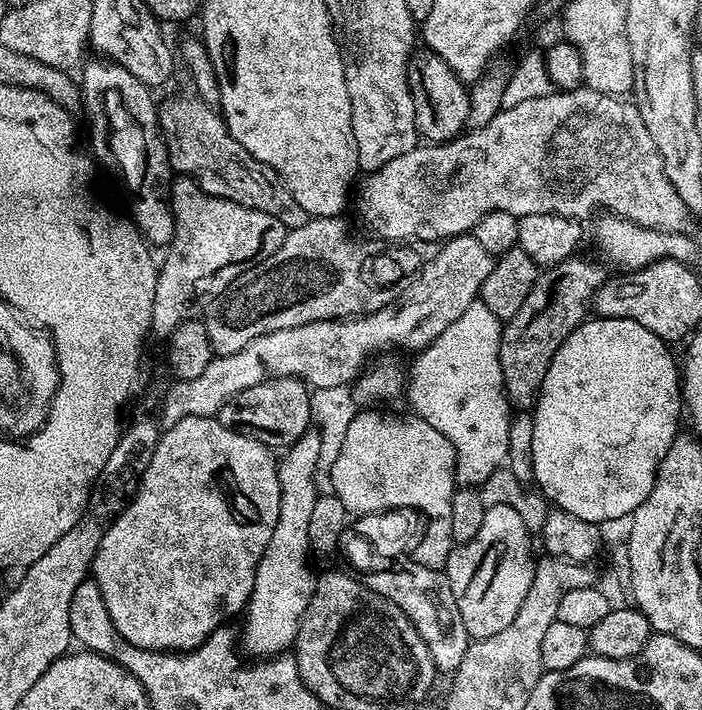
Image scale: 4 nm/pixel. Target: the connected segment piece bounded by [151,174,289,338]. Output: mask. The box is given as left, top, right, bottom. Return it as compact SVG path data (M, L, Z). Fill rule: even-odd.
M187 174L177 175L173 179L172 217L176 235L167 249L168 257L165 258L164 264L162 260L156 273L156 289L154 290L156 301L152 307L151 331L157 332L161 338L171 336L179 324L193 319L200 307L203 309L209 302L215 301L216 297L221 296L236 281L237 276L242 275L247 268L270 258L270 254L274 254L274 250L282 246L282 242L289 234L289 229L285 228L282 222L278 222L278 218L270 214L262 214L262 210L247 208L238 202L218 198L207 192L195 178Z

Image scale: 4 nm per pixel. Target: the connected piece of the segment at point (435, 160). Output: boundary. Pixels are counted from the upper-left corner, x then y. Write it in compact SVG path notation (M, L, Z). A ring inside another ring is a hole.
M581 86L572 91L554 90L548 96L542 98L530 98L530 102L522 102L518 106L501 108L500 112L486 126L481 128L473 127L449 140L446 144L429 143L428 148L417 146L394 158L382 166L378 172L373 172L367 177L364 184L364 193L360 196L360 212L364 215L364 220L373 228L375 235L384 242L412 242L416 240L436 240L443 242L453 236L463 236L471 233L477 222L486 218L486 214L491 212L509 212L517 218L529 216L530 214L550 214L551 216L570 216L573 218L585 218L591 212L596 212L599 208L605 213L613 216L620 216L628 219L632 223L641 224L642 227L656 228L658 231L680 234L685 231L684 216L686 209L682 198L670 186L670 178L666 178L664 160L658 154L658 146L654 146L654 140L650 138L650 132L646 130L646 122L642 122L642 114L635 103L632 104L628 98L602 94L598 90Z

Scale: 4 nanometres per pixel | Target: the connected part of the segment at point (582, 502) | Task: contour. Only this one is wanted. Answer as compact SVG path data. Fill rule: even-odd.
M588 318L584 323L578 325L573 332L566 338L566 342L562 342L562 346L558 350L558 354L554 354L554 358L550 362L550 370L546 370L546 378L540 387L540 395L536 401L534 409L534 419L532 425L534 426L534 434L532 435L532 474L534 477L534 484L537 484L546 495L553 501L551 502L555 507L568 511L575 516L582 516L585 518L601 518L600 516L624 516L624 518L631 517L633 511L639 506L642 500L648 497L648 492L654 486L654 478L658 466L662 462L662 458L666 458L666 450L670 450L670 446L674 442L675 433L681 431L682 424L680 424L680 408L682 412L682 376L679 371L672 372L672 365L677 365L676 360L672 357L671 347L666 346L662 338L658 338L654 333L648 332L646 326L638 326L638 322L630 322L630 318Z

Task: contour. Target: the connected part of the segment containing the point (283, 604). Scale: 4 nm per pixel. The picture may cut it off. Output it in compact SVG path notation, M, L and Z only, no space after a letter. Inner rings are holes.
M309 430L303 436L299 436L278 460L278 526L274 526L274 538L270 538L270 546L266 546L266 554L256 571L254 590L242 616L244 633L241 631L238 636L243 651L249 657L256 656L252 658L279 656L287 653L295 645L304 611L313 590L316 589L317 577L312 576L313 561L310 559L310 514L314 510L314 502L318 495L314 486L314 470L319 445L319 432Z

